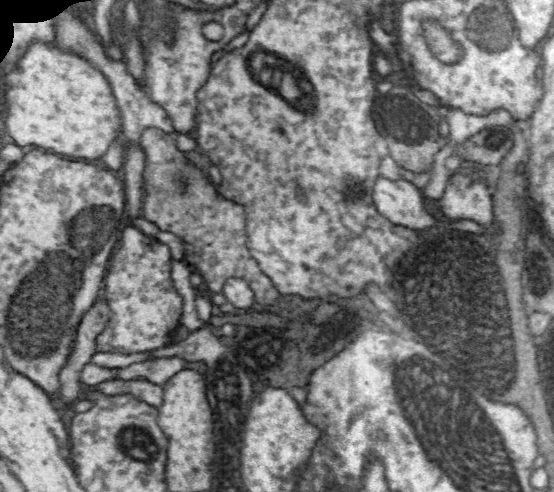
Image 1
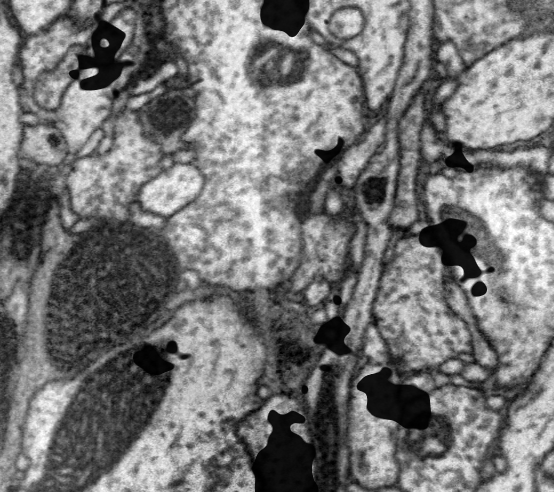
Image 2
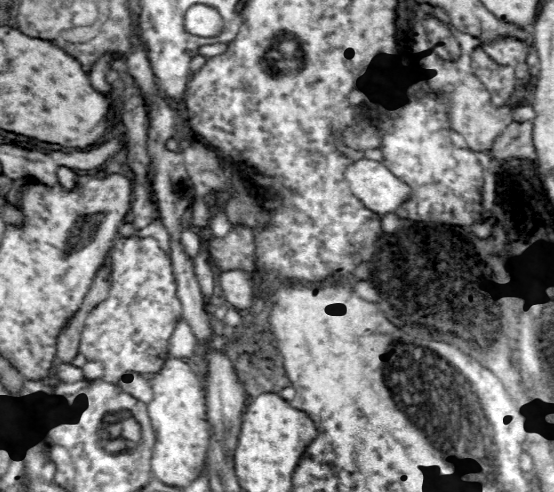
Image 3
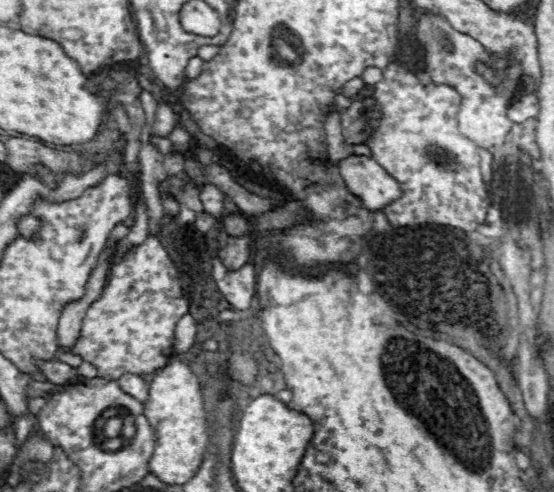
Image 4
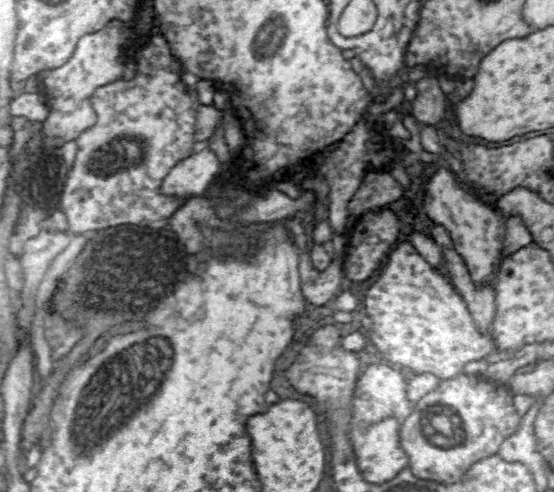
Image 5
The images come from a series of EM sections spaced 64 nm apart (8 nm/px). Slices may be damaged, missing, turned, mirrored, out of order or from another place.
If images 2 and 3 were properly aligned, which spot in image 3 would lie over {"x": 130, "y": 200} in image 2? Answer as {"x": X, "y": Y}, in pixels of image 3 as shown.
{"x": 423, "y": 200}

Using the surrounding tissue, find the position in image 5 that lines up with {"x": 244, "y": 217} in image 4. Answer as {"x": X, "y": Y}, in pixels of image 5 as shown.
{"x": 309, "y": 217}

